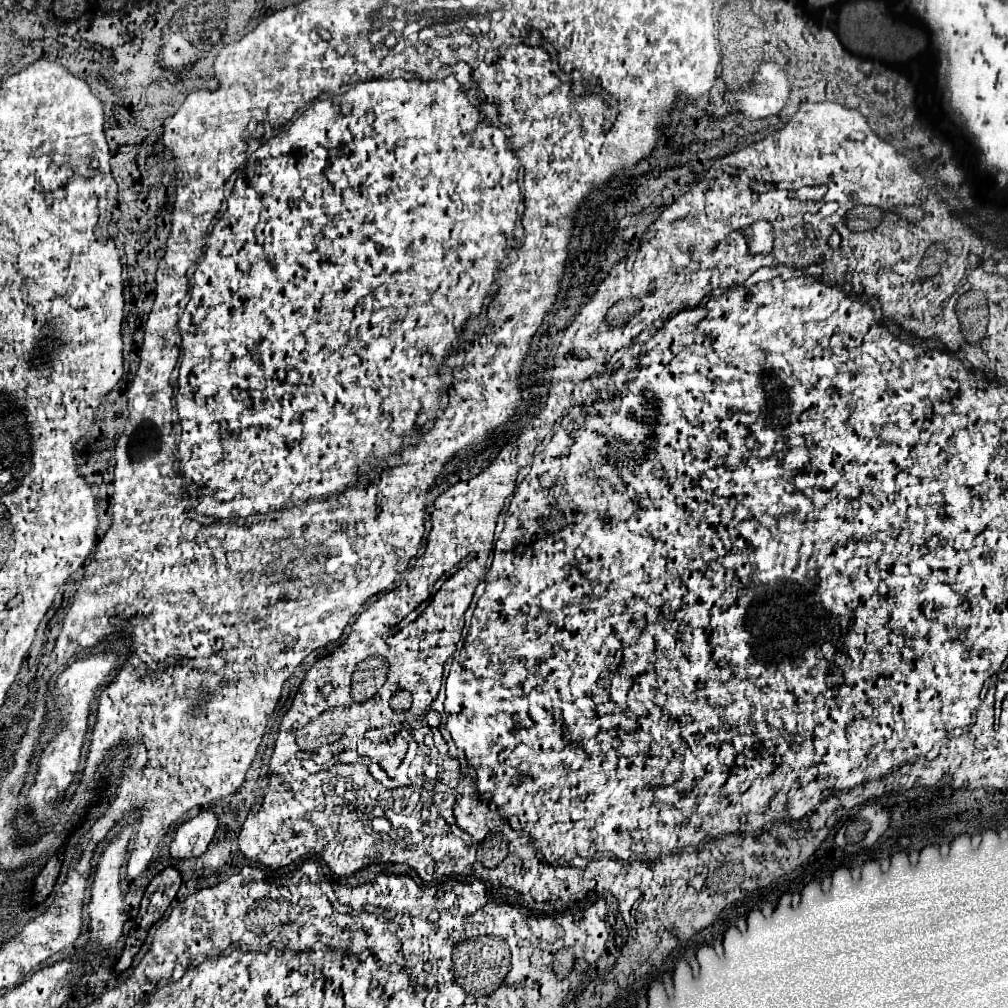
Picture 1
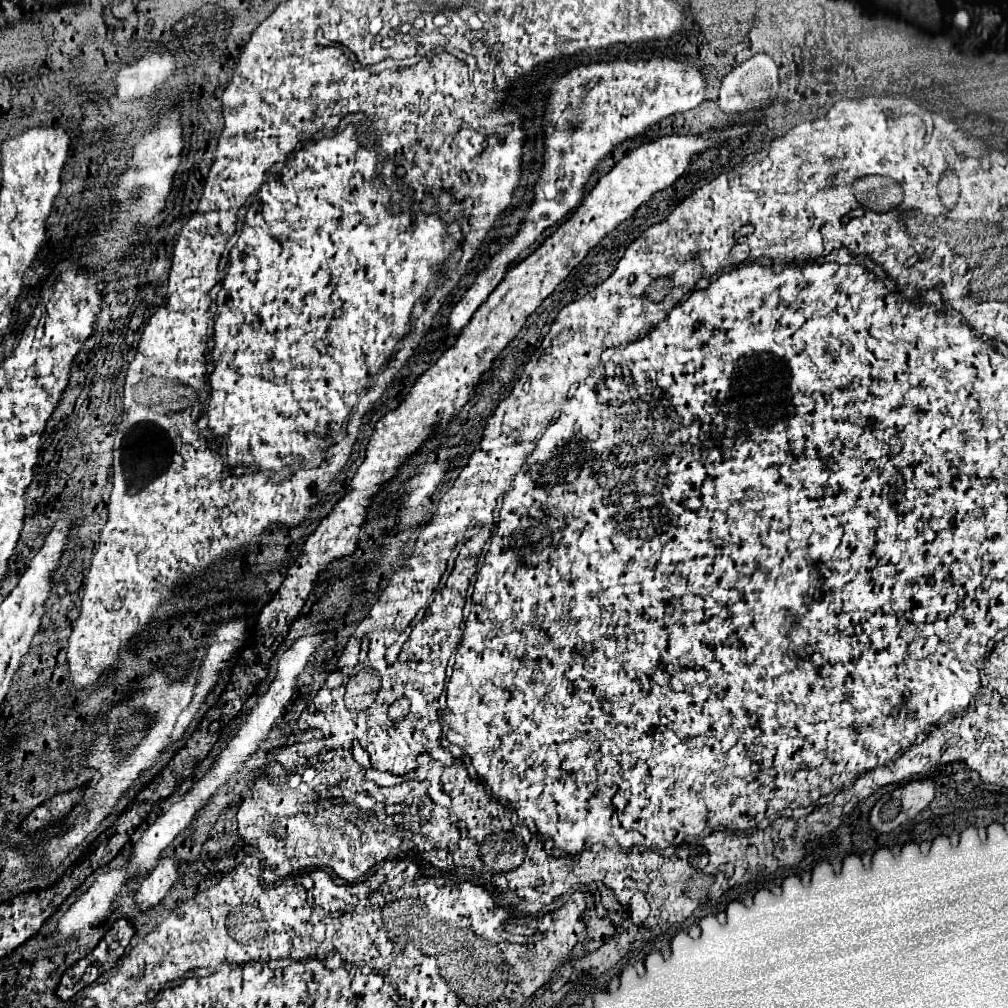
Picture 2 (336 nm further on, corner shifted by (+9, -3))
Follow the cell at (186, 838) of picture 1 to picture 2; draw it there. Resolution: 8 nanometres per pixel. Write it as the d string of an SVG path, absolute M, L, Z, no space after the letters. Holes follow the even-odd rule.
M163 857L159 865L141 881L135 899L141 909L149 909L157 905L165 893L171 889L179 875L179 859L177 857Z

